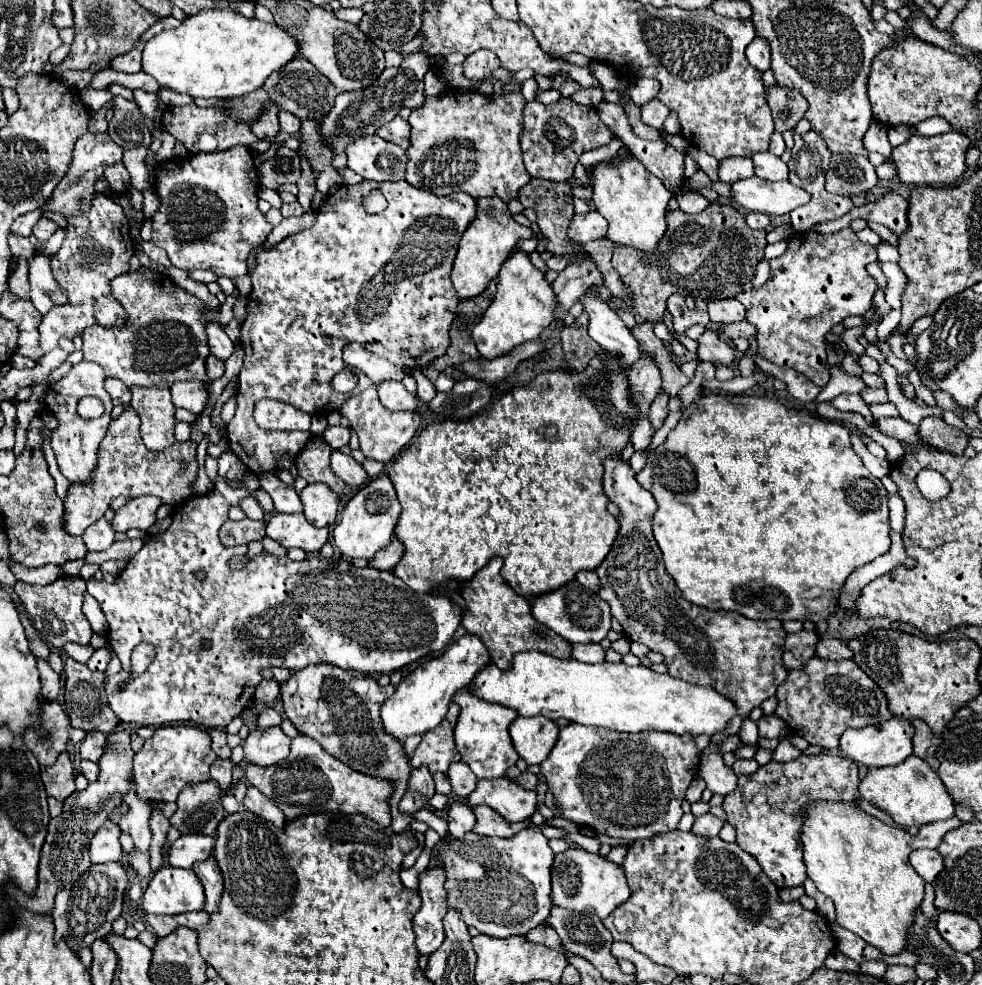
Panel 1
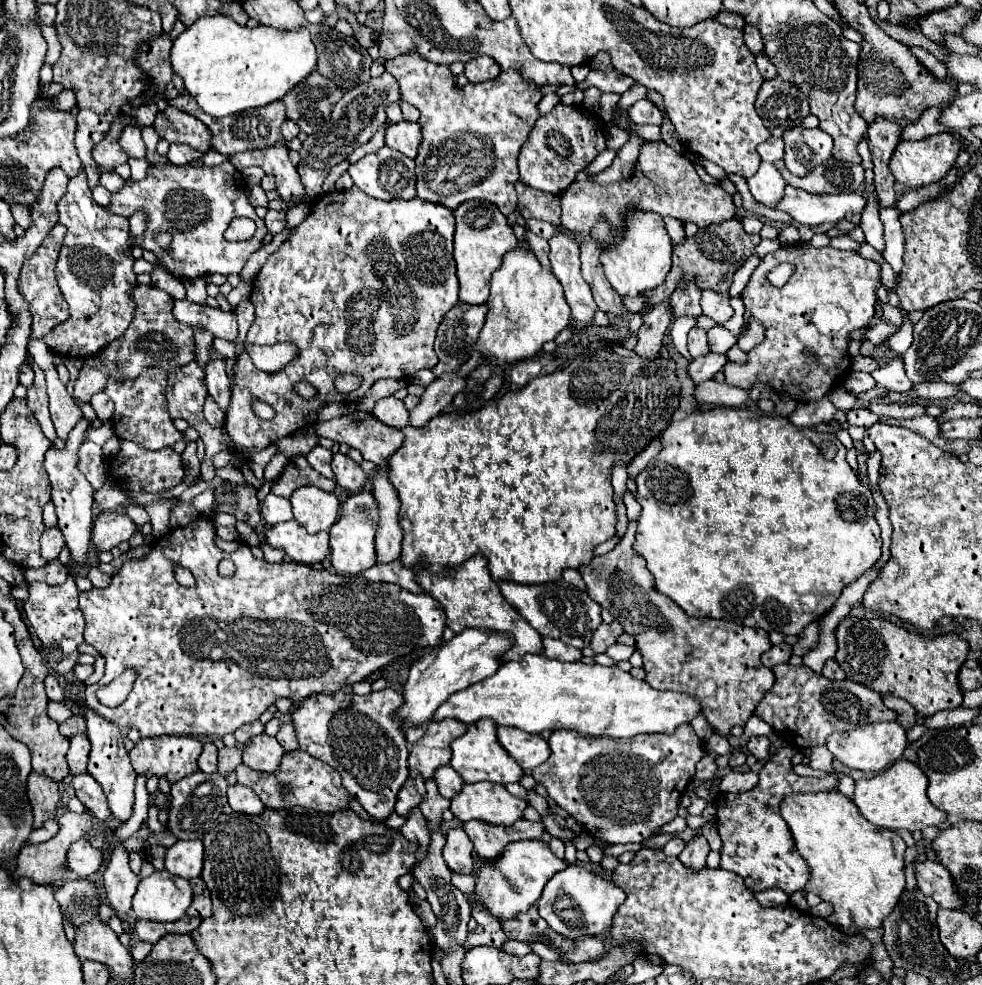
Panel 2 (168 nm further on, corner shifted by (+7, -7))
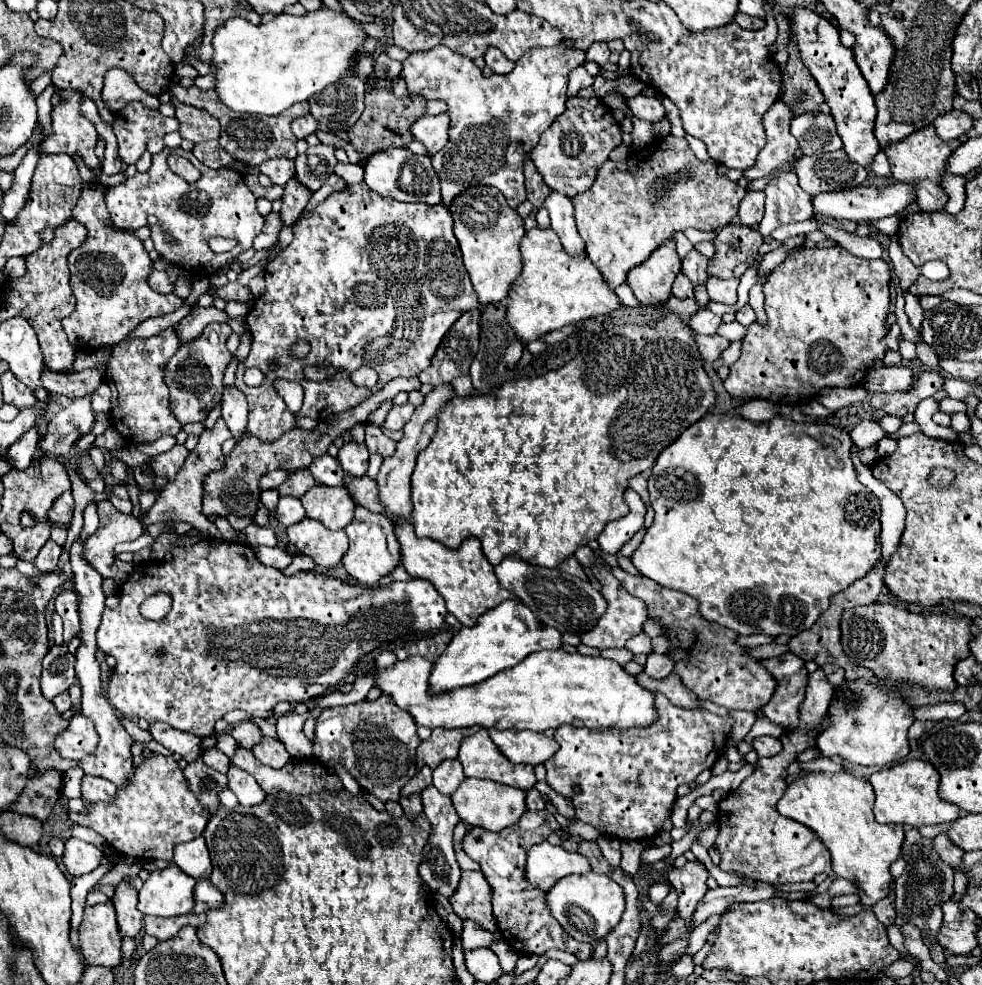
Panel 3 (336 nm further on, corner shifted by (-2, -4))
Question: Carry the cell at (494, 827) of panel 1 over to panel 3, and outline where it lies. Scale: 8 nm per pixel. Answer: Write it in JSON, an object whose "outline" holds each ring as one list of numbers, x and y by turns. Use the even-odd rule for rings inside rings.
{"outline":[[547,809,525,811,517,825,507,827,505,831,499,831,499,833,473,827,463,839,463,849,471,859,475,859,481,865,481,871,485,873,491,885,493,917,507,945,511,945,517,953,535,953,535,955,543,955,547,949,555,947,555,949,569,951,585,961,591,955,591,945,579,943,571,935,565,935,565,931,561,931,561,925,553,919,553,915,549,915,549,907,545,903,545,891,537,891,529,887,529,883,525,883,523,879,527,849,545,841,557,829,559,829,559,823,555,821,553,813,549,813]]}

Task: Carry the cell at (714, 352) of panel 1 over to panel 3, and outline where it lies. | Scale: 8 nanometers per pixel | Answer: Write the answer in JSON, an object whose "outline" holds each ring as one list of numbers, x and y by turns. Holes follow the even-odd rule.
{"outline":[[703,309,703,311,697,311,697,313,691,317,689,325,691,325,691,329,695,329,697,333,713,335,713,333,717,331,717,327,721,325,721,317,709,313,707,309]]}

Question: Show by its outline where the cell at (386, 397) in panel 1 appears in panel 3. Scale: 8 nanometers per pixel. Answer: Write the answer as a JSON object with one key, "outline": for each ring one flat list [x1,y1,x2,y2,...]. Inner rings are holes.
{"outline":[[411,403,393,405,391,411,389,411,389,415,387,415,387,419,385,419,385,423,383,423,383,427,385,429,403,429,405,423,411,419,413,411,415,411,415,407]]}

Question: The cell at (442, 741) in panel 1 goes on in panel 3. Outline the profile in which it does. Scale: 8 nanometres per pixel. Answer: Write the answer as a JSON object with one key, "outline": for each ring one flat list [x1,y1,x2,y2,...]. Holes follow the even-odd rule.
{"outline":[[465,727,465,729,433,729,431,737,421,741,417,747,417,761,419,765,427,765,435,769,445,759,455,759,461,739,469,737,479,727]]}

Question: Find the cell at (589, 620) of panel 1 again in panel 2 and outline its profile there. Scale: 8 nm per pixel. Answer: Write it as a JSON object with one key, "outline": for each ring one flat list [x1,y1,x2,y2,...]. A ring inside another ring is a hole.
{"outline":[[508,580,498,582,502,596,540,632,540,636,550,636,570,644,574,648,584,648,590,644,594,630,602,624,600,604,594,602,584,590,568,586,564,580,546,584,514,584]]}

